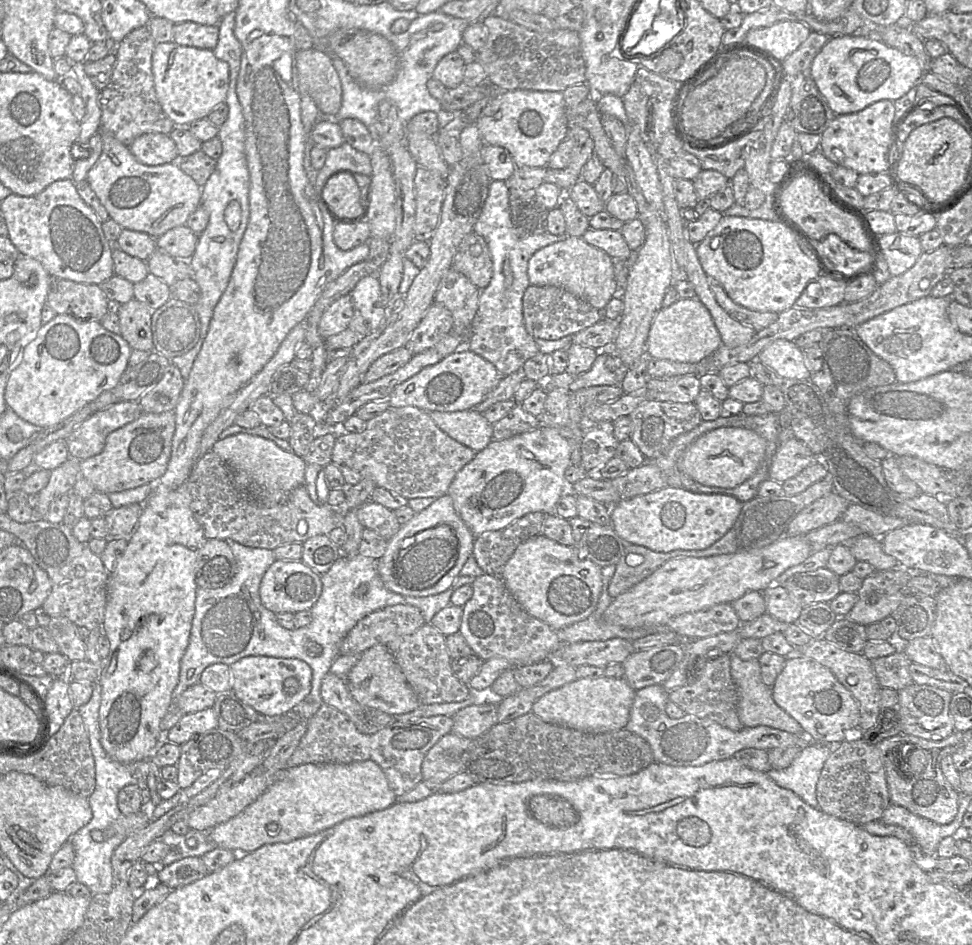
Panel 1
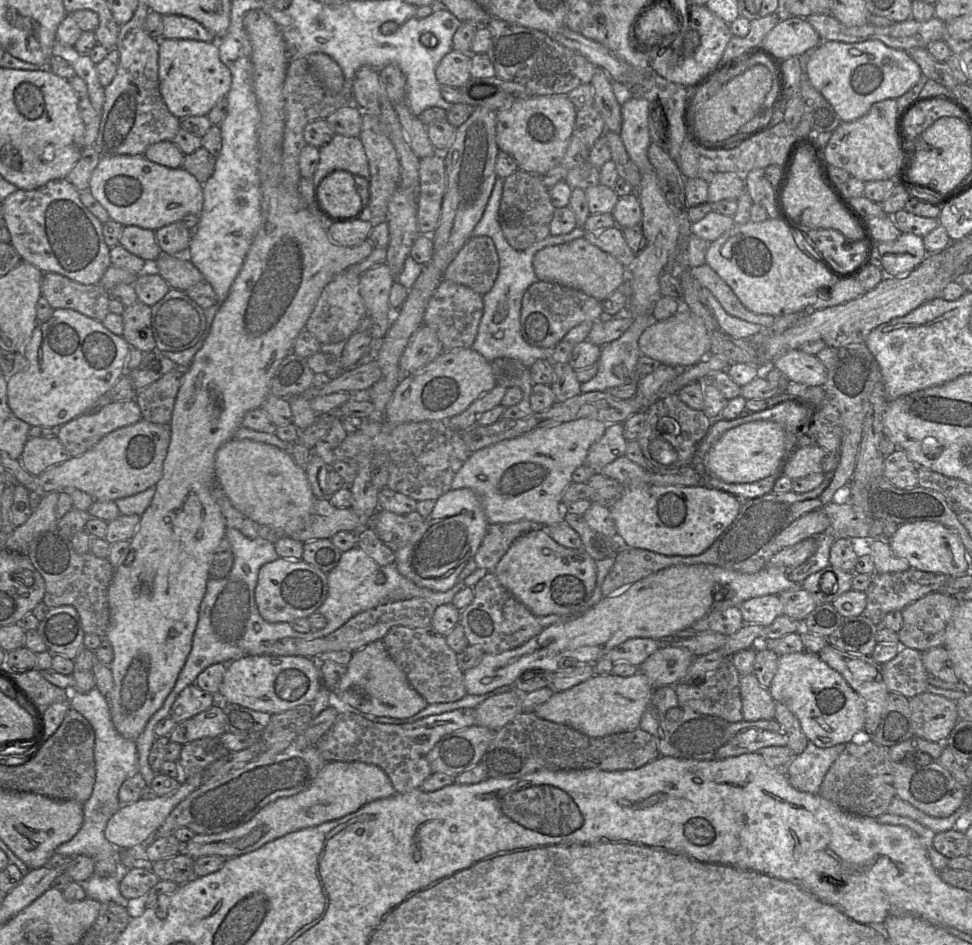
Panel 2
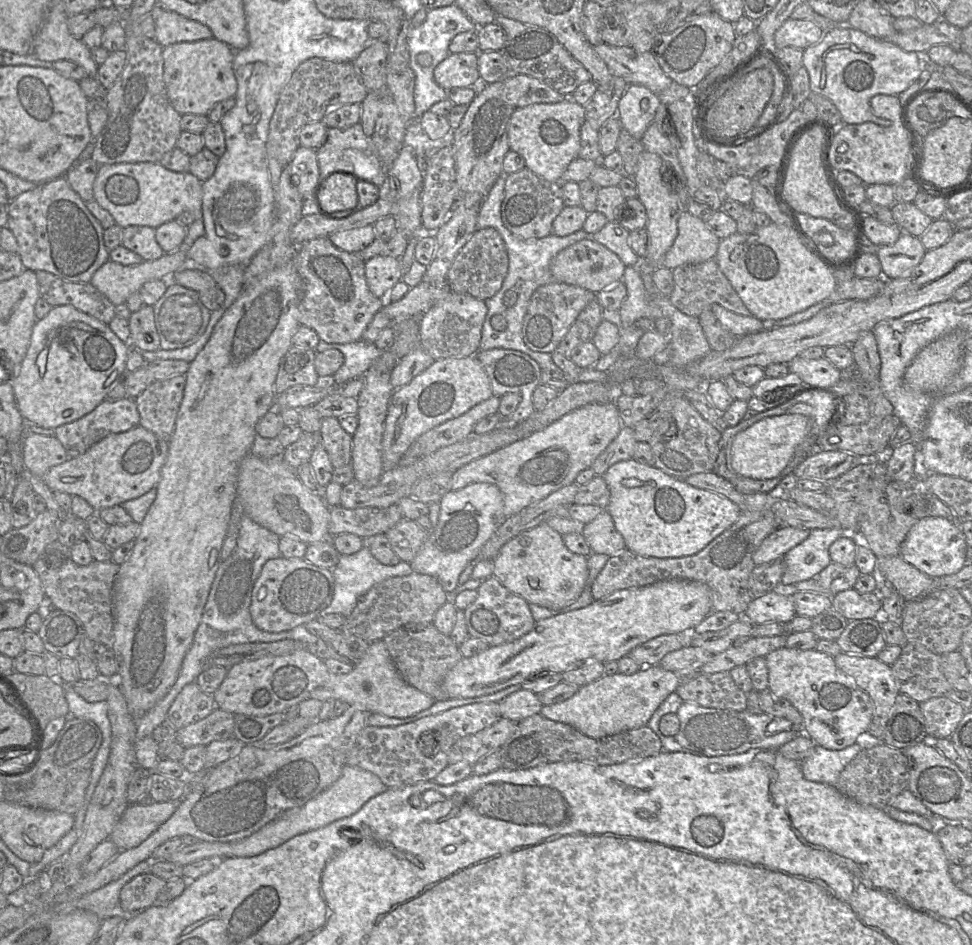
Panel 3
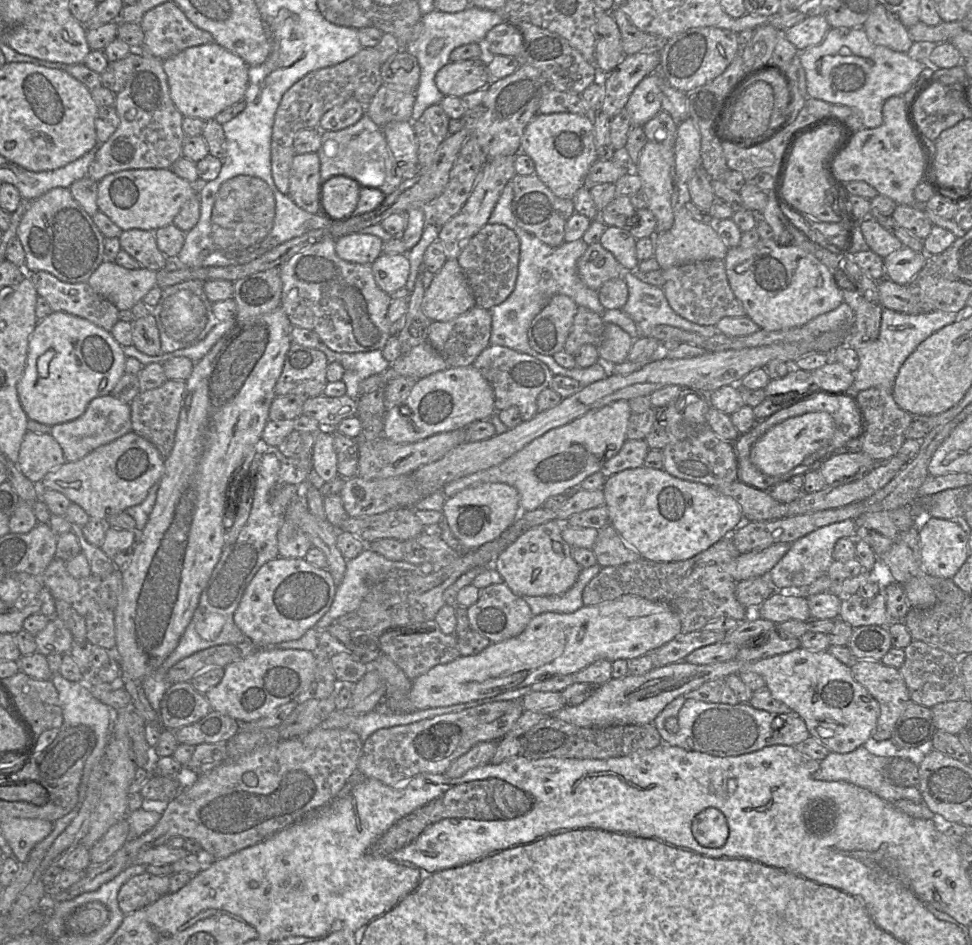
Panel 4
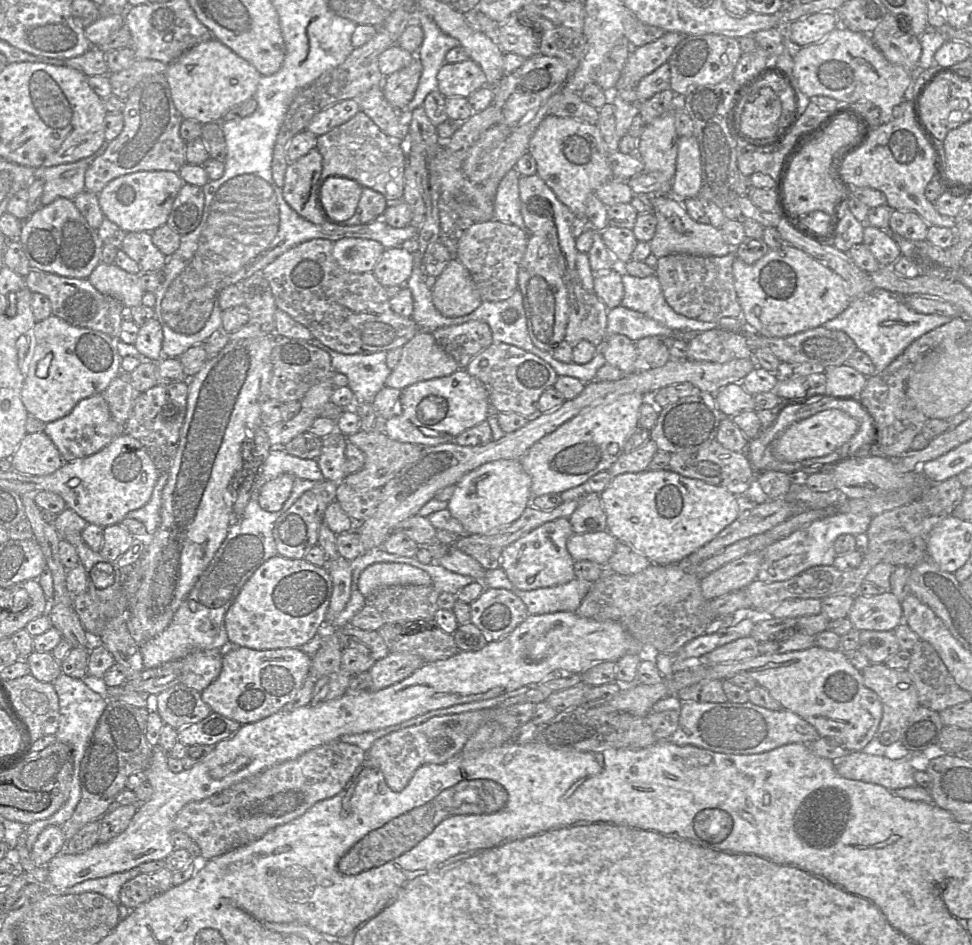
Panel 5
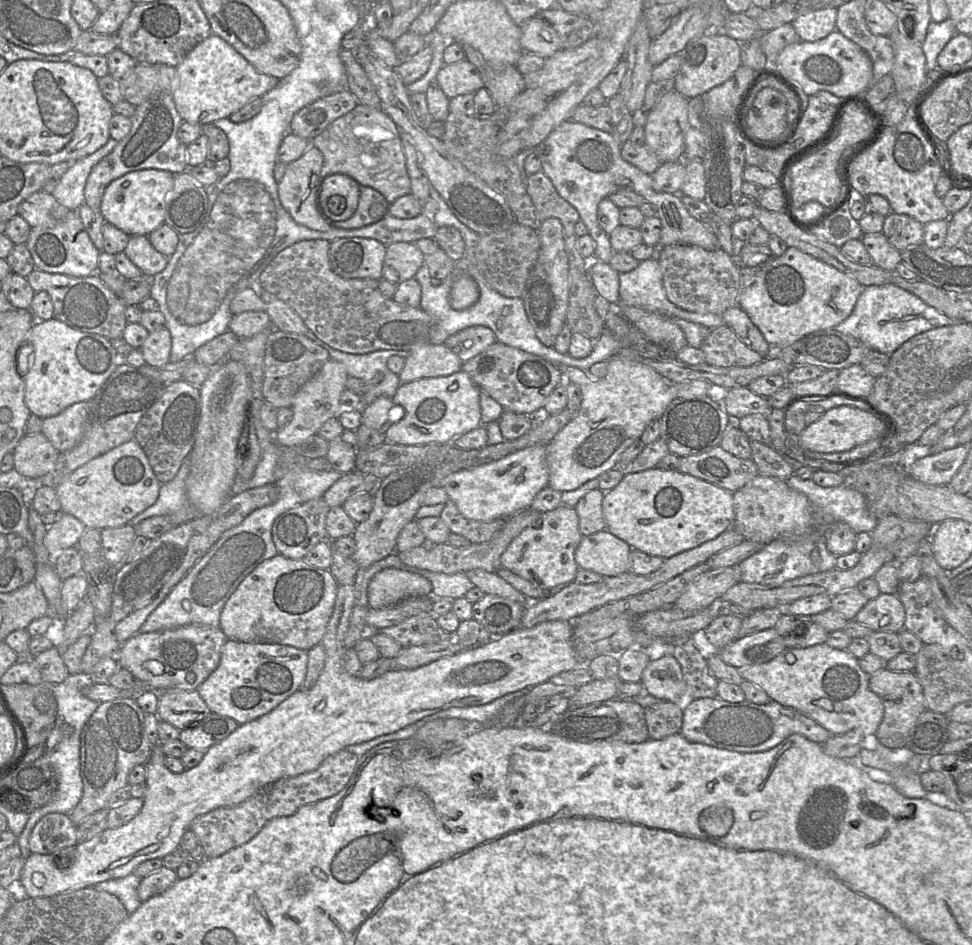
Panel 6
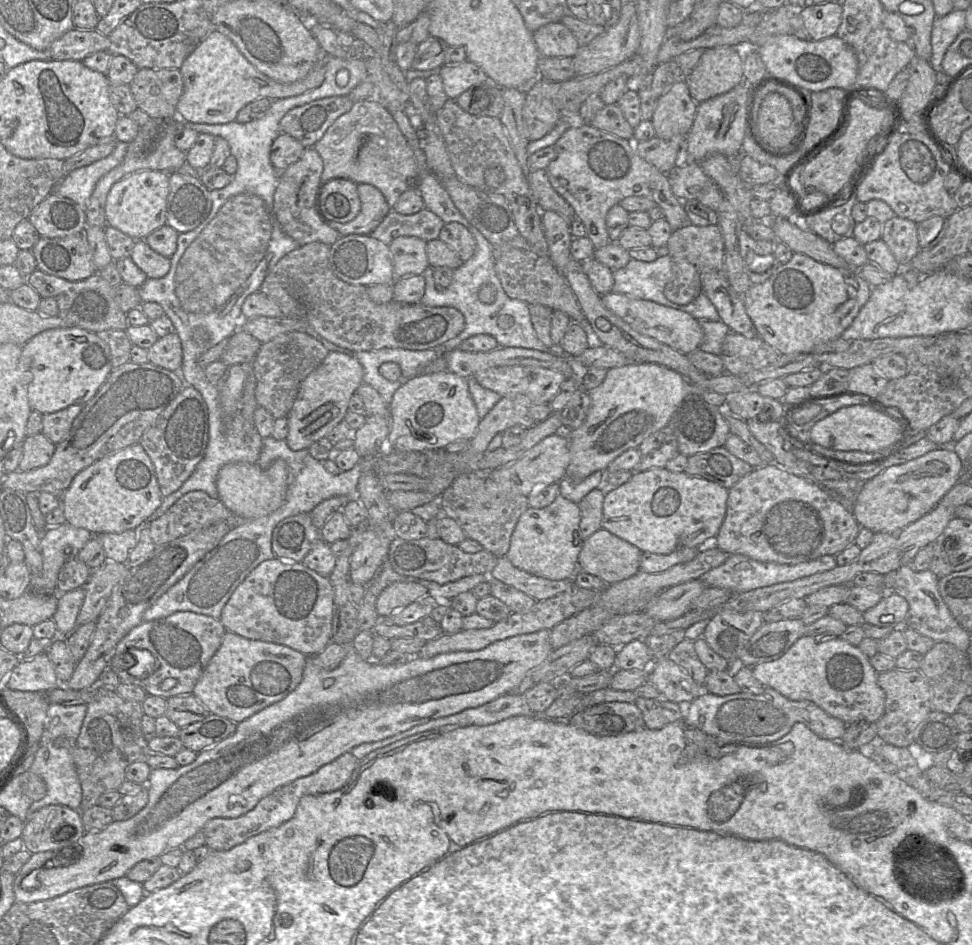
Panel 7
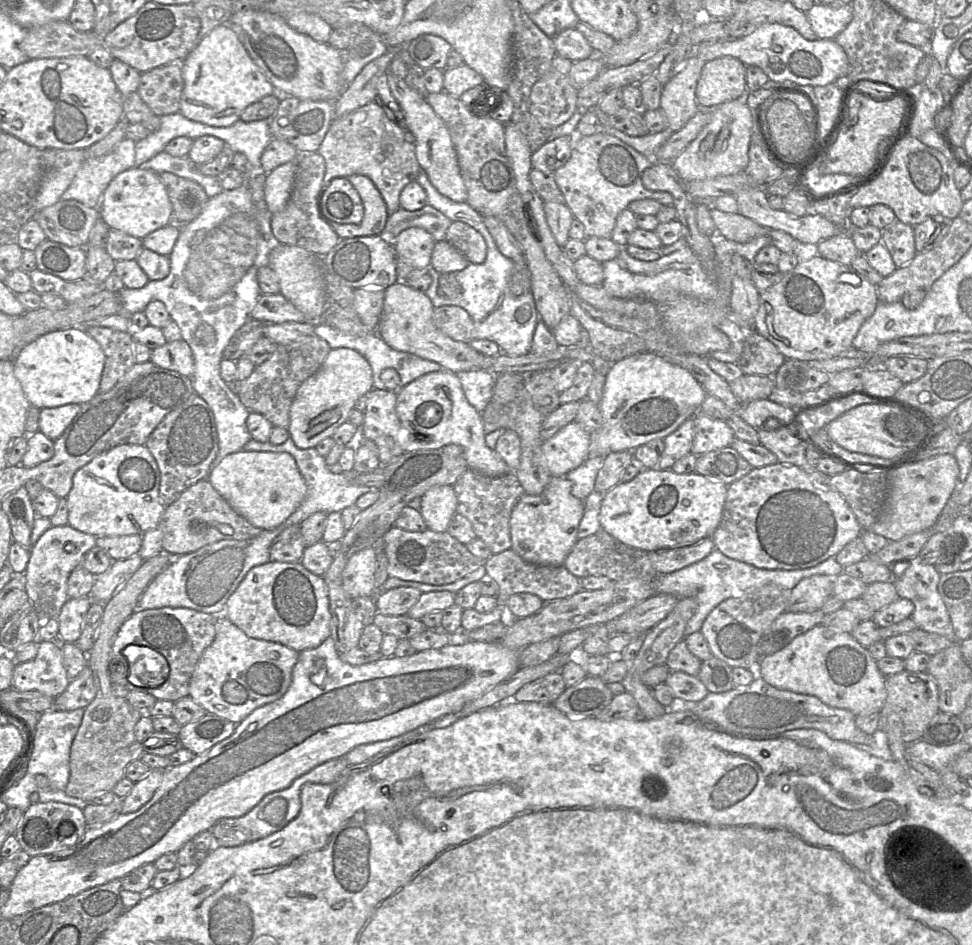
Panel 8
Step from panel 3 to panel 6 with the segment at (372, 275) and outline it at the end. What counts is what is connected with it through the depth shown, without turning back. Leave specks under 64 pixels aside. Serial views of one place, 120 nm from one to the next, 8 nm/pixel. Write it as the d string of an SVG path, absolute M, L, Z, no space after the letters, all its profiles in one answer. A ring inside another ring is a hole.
M393 243L386 246L382 278L391 283L400 284L414 278L424 263L425 255L415 243Z

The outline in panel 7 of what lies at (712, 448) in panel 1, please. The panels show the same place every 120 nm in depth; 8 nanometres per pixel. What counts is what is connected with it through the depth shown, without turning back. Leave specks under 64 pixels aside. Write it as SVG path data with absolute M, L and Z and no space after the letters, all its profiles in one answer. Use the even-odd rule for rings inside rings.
M868 405L843 407L817 422L806 443L818 444L831 450L878 452L895 442L900 436L900 425L892 418L876 411Z

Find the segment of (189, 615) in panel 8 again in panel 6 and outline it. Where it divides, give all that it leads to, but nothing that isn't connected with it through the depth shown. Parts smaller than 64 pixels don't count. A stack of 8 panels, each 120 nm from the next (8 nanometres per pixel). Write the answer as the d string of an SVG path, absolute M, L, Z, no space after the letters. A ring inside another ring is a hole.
M190 624L155 632L138 632L127 640L117 653L119 666L145 682L151 690L197 690L217 668L222 649L228 640L220 627Z

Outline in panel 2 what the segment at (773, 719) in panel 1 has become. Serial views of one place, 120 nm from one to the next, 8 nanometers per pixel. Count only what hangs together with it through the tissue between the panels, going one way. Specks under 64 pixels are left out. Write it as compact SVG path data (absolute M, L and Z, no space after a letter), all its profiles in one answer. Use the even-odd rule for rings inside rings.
M753 673L740 676L739 681L743 720L773 720L776 701L770 695L769 688L764 688Z

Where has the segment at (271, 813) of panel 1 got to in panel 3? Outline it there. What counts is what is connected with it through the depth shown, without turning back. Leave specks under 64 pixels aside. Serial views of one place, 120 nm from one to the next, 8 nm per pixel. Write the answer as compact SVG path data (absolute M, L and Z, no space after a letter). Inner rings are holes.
M345 765L341 776L329 788L311 798L303 805L284 811L277 818L250 836L234 842L207 842L200 840L194 845L182 846L171 854L167 861L185 866L205 858L218 861L227 857L256 856L283 844L296 835L324 827L334 821L355 814L370 799L383 793L387 789L385 784L383 784L375 774L350 765Z

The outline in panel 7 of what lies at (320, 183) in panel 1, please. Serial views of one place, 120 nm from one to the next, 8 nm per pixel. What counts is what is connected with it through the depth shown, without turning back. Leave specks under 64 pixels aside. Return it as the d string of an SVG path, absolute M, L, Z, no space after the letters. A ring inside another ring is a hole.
M370 98L353 104L352 108L339 116L328 127L322 138L313 148L323 160L321 186L334 178L345 178L356 184L370 184L381 191L390 209L393 209L401 194L417 189L420 171L412 148L392 118L391 113L376 99Z

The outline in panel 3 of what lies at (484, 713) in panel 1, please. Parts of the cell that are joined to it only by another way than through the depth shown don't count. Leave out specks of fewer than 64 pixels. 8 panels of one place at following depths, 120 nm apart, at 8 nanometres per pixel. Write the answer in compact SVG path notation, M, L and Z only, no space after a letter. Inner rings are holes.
M520 689L499 702L501 718L520 722L523 719L539 714L543 705L532 691Z

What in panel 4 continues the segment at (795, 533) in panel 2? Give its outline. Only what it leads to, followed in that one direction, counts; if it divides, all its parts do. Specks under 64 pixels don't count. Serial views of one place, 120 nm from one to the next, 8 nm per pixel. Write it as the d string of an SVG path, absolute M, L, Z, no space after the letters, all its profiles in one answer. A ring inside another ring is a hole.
M778 543L761 550L740 554L734 563L734 580L740 582L752 577L768 576L769 571L790 547L791 543Z

